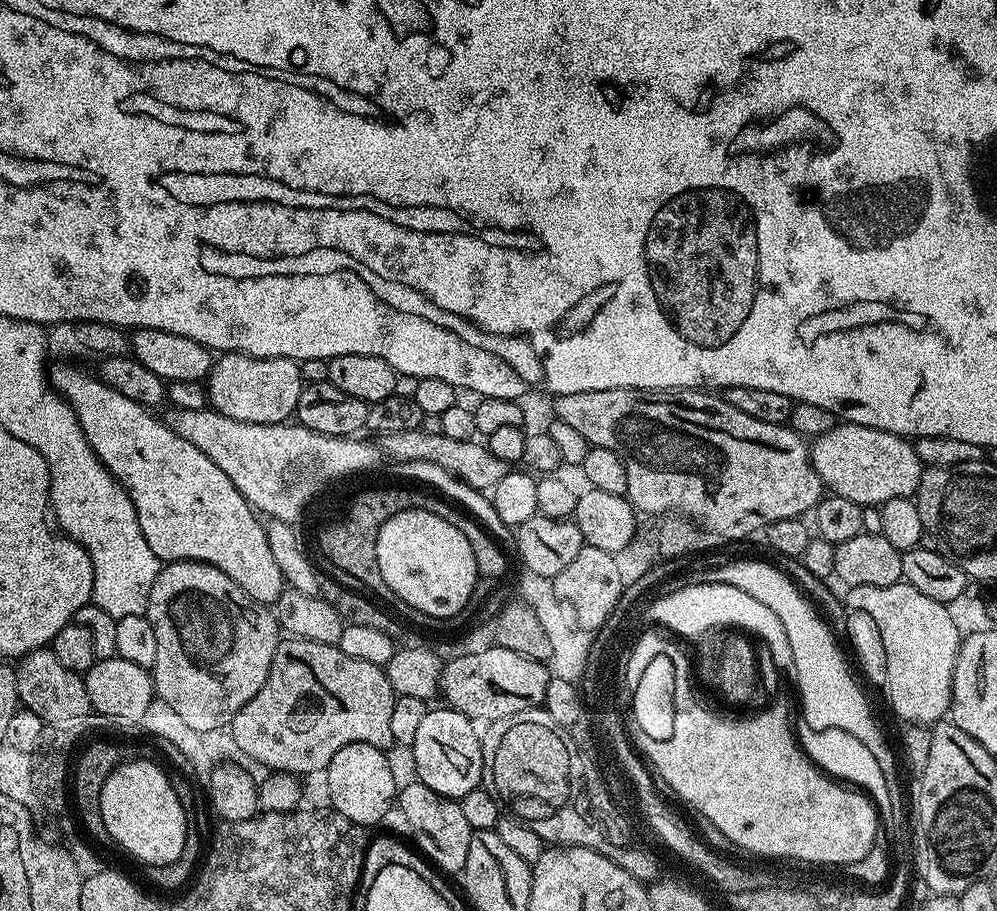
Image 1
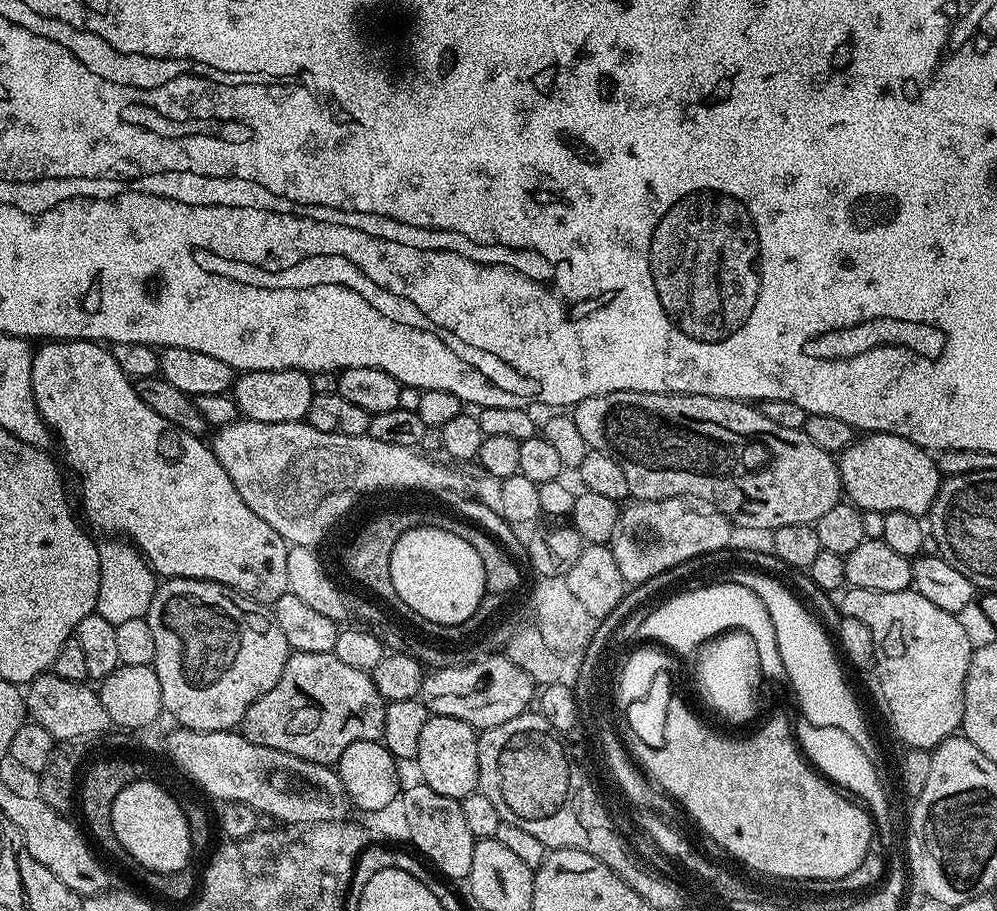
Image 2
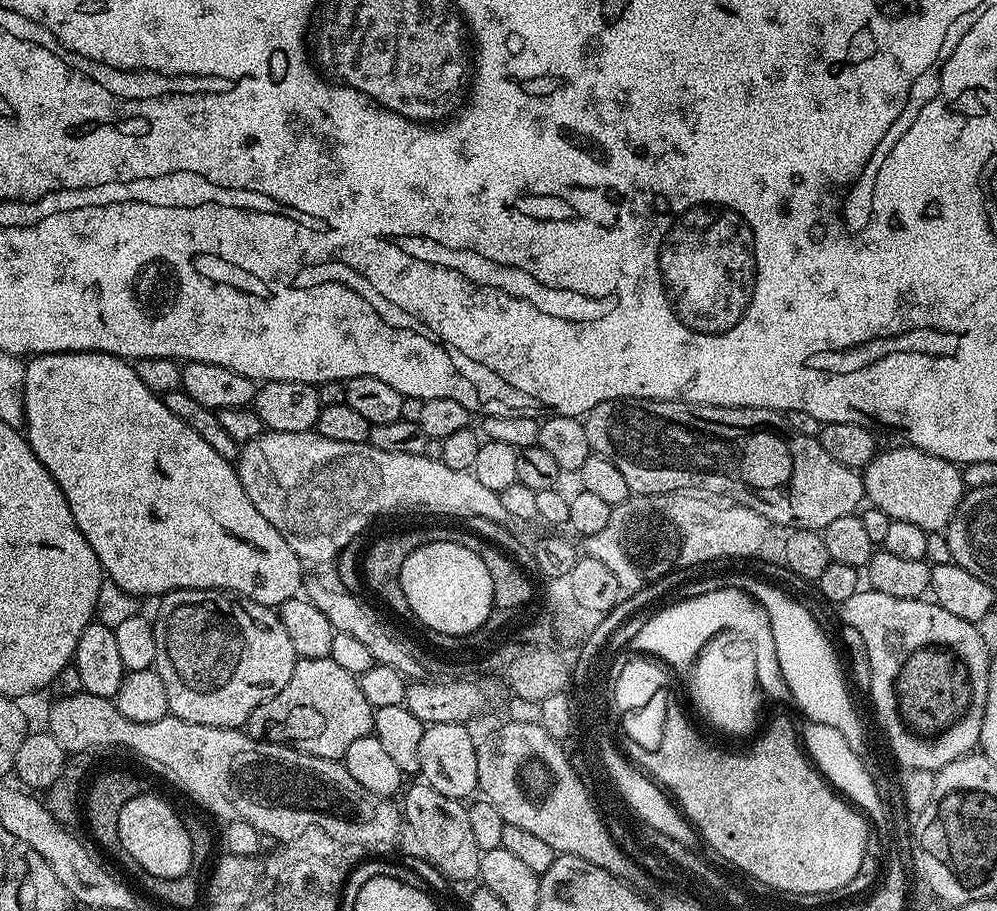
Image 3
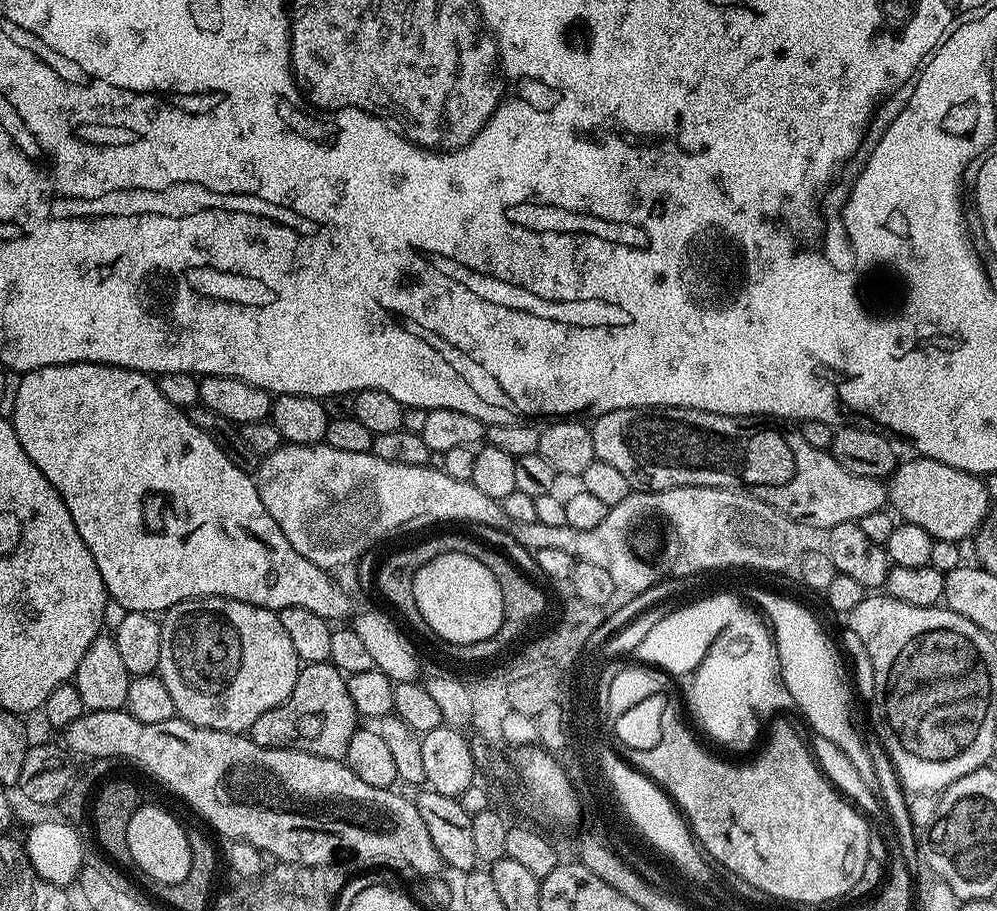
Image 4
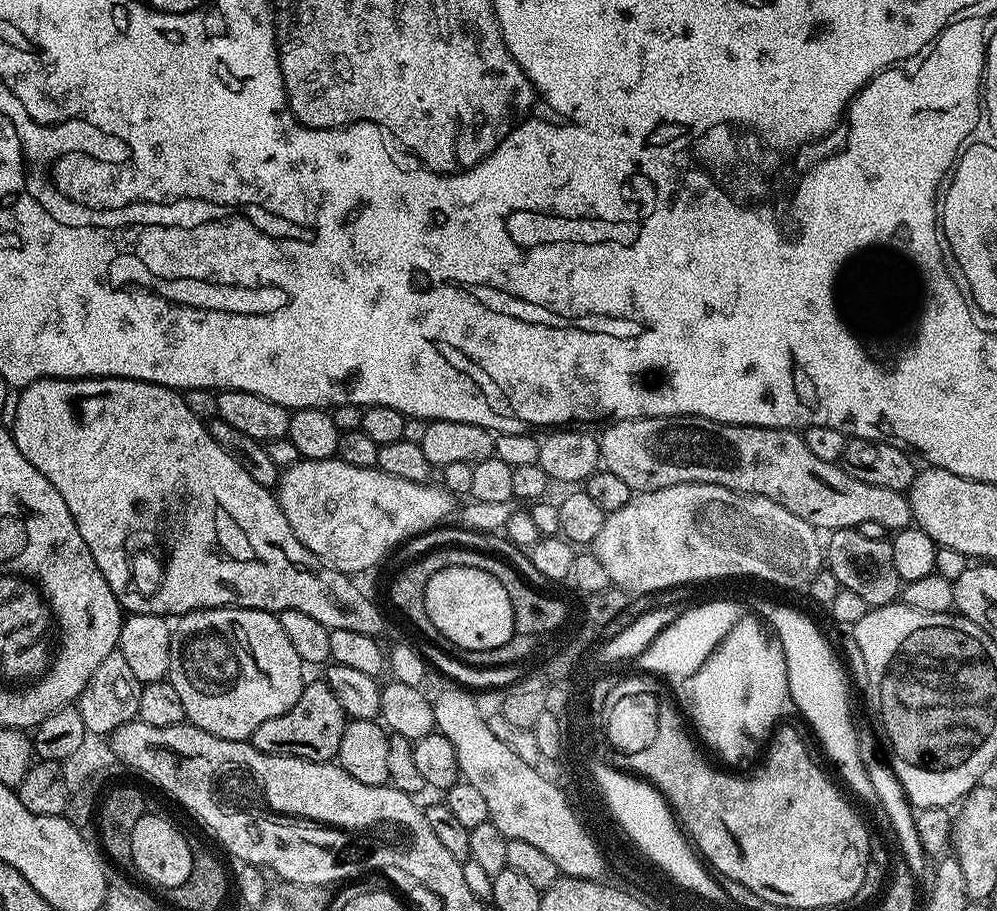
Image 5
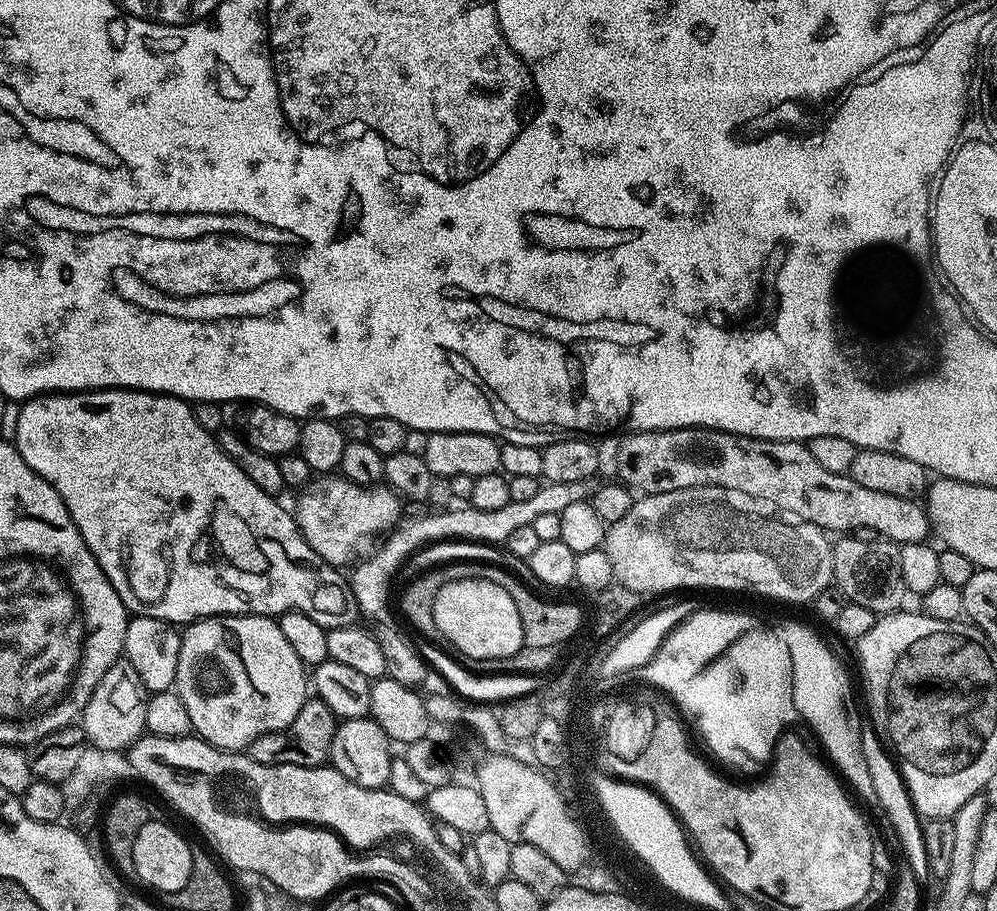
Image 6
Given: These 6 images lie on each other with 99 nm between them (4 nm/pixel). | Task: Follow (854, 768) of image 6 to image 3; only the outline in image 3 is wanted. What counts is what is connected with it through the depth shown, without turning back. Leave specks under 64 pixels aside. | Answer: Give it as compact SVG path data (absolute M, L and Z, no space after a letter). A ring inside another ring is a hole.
M755 575L736 576L730 580L731 587L739 588L742 592L747 592L763 612L768 615L770 622L770 630L774 634L774 646L778 654L778 666L782 670L782 678L787 682L788 696L796 699L796 704L801 713L807 719L825 724L828 728L838 730L838 734L842 734L848 739L848 745L858 753L861 758L867 757L868 748L864 745L864 728L860 725L860 716L856 713L856 708L852 705L852 696L848 693L848 684L844 681L844 668L840 665L840 656L836 653L834 645L828 641L829 633L820 627L820 623L813 618L810 610L806 610L806 606L798 606L798 602L794 602L794 598L787 596L781 588L777 588L775 584L770 584L766 580L761 580Z

